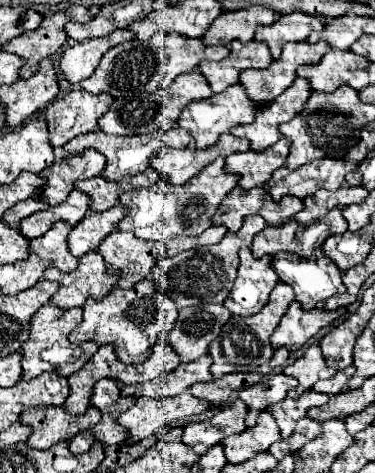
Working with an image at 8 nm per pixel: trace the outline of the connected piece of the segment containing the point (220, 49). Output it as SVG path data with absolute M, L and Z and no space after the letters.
M205 46L205 60L223 60L227 58L229 48L225 46Z

